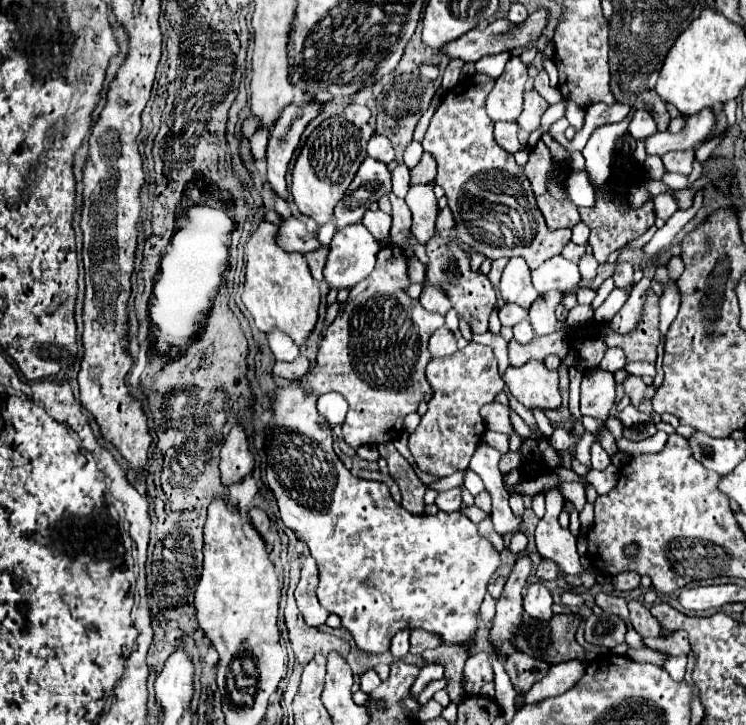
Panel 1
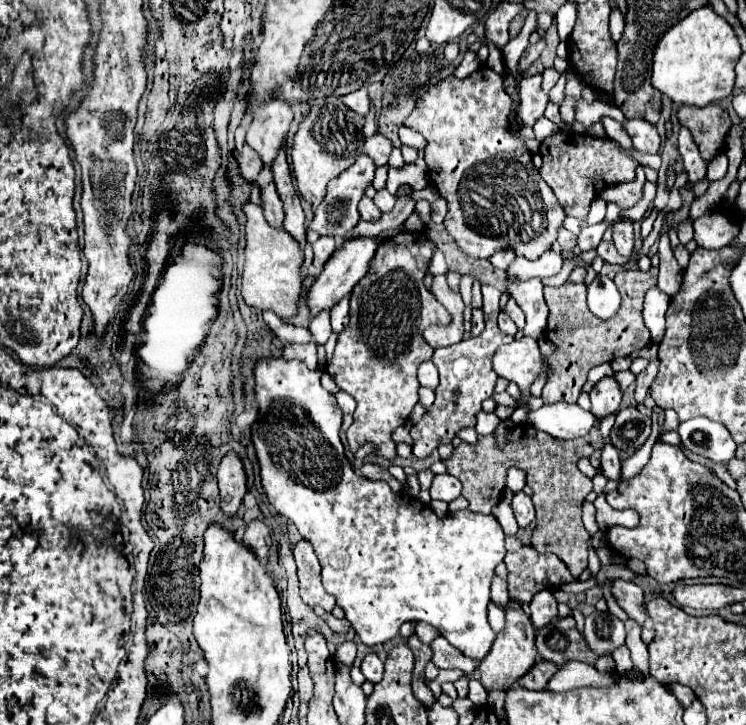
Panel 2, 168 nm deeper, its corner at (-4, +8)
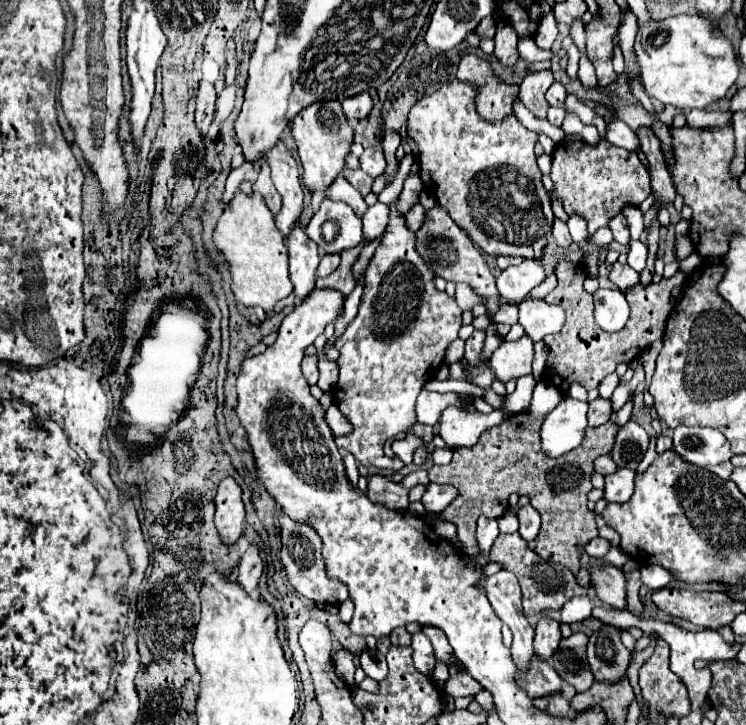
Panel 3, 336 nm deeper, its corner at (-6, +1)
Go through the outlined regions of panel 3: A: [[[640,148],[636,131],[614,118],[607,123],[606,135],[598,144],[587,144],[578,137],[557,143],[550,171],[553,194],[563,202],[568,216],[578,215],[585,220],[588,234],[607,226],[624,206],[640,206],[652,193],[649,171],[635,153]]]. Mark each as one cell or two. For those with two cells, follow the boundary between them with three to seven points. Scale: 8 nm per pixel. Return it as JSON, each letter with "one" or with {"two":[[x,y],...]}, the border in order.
{"A":{"two":[[603,139],[606,139],[611,144],[619,145],[634,152]]}}

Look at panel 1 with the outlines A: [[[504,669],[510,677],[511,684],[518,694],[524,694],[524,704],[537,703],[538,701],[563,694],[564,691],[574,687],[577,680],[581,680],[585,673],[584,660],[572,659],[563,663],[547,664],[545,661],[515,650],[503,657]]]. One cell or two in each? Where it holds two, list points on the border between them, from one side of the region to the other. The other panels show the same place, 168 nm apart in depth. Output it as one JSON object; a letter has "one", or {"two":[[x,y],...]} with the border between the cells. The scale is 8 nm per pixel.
{"A":{"two":[[550,664],[547,672],[524,694]]}}

